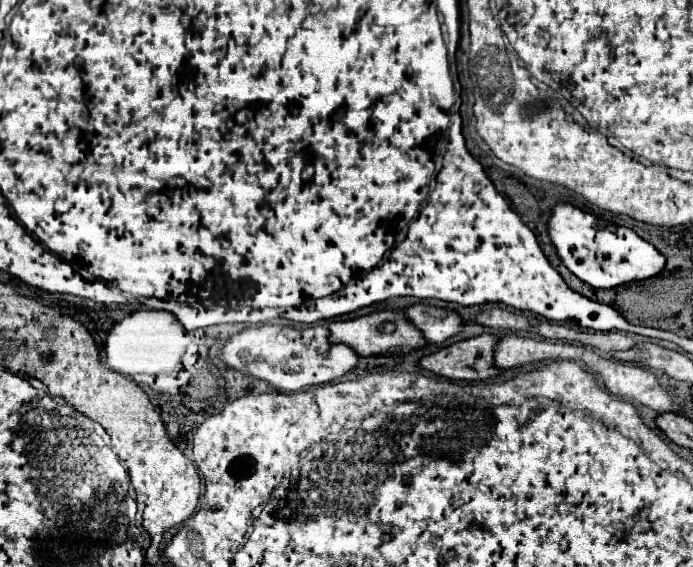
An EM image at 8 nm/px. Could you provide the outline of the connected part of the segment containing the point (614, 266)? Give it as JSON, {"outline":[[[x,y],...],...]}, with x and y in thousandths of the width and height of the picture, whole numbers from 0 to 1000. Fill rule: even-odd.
{"outline":[[[804,358],[798,365],[792,383],[792,418],[812,467],[859,510],[885,510],[899,499],[928,496],[960,474],[960,453],[919,411],[905,400],[867,393],[853,376],[844,376],[821,358]]]}

